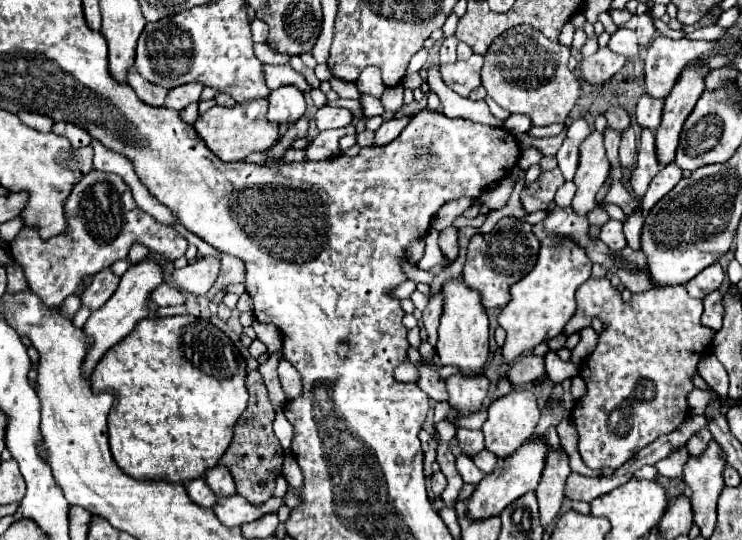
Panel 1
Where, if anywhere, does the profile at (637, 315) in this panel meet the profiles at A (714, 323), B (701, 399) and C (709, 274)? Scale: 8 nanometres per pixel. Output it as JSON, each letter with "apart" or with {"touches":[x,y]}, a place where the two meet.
{"A":{"touches":[701,316]},"B":{"touches":[686,401]},"C":{"touches":[691,295]}}

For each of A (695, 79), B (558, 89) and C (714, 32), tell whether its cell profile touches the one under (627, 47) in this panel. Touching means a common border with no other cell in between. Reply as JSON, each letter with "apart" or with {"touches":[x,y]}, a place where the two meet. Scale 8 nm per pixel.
{"A":"apart","B":"apart","C":"apart"}

